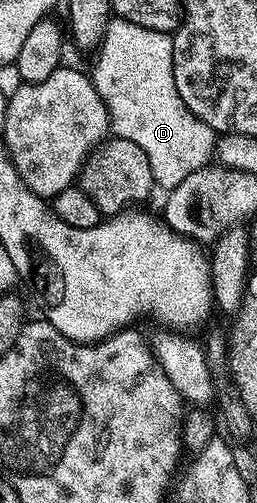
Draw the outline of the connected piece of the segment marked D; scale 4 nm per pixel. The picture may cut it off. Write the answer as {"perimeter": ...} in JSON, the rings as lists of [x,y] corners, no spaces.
{"perimeter":[[[116,16],[108,23],[96,57],[96,67],[90,70],[90,77],[108,109],[111,133],[138,144],[138,148],[146,152],[152,181],[157,187],[173,190],[186,176],[213,161],[218,139],[216,131],[186,108],[174,84],[172,34],[151,31]]]}

